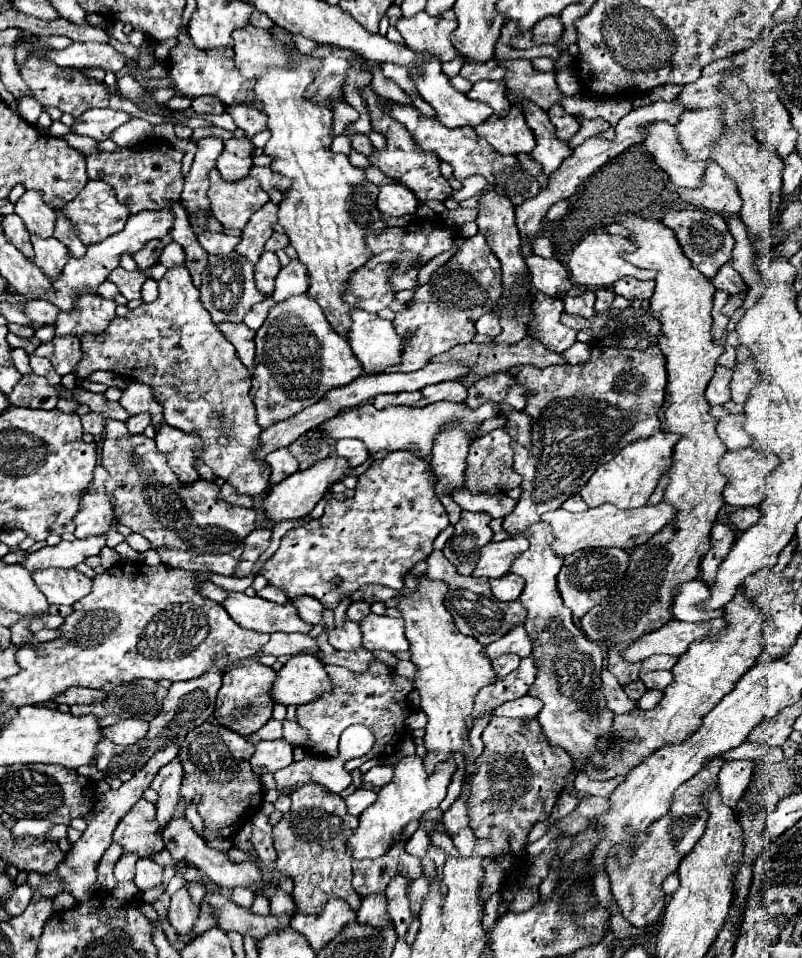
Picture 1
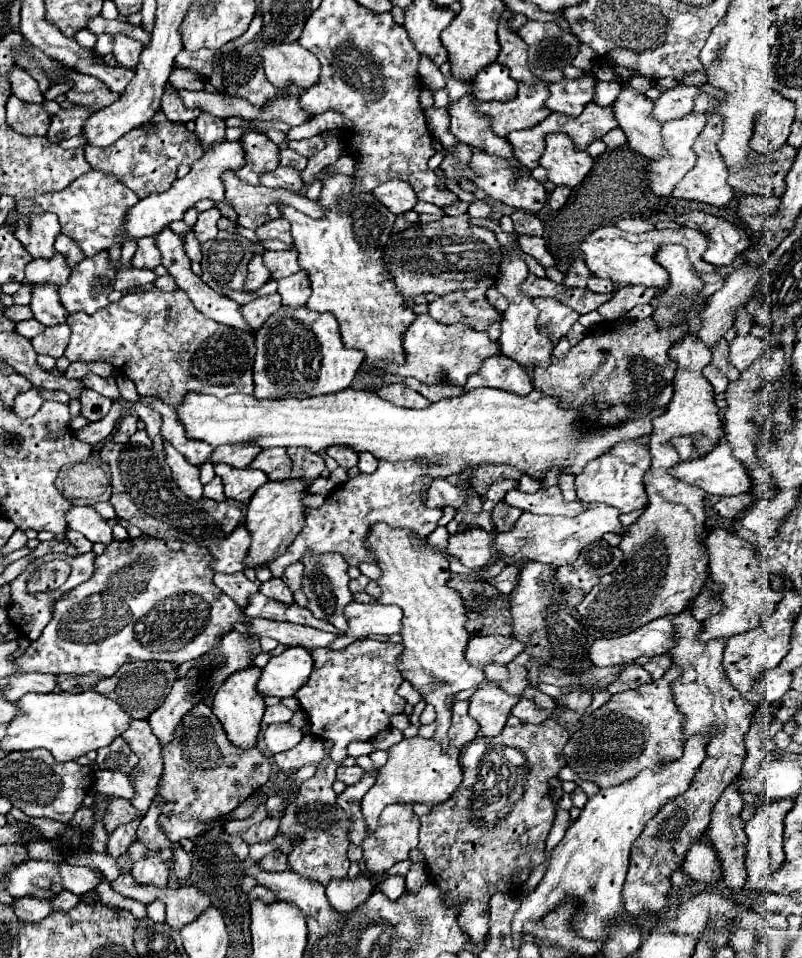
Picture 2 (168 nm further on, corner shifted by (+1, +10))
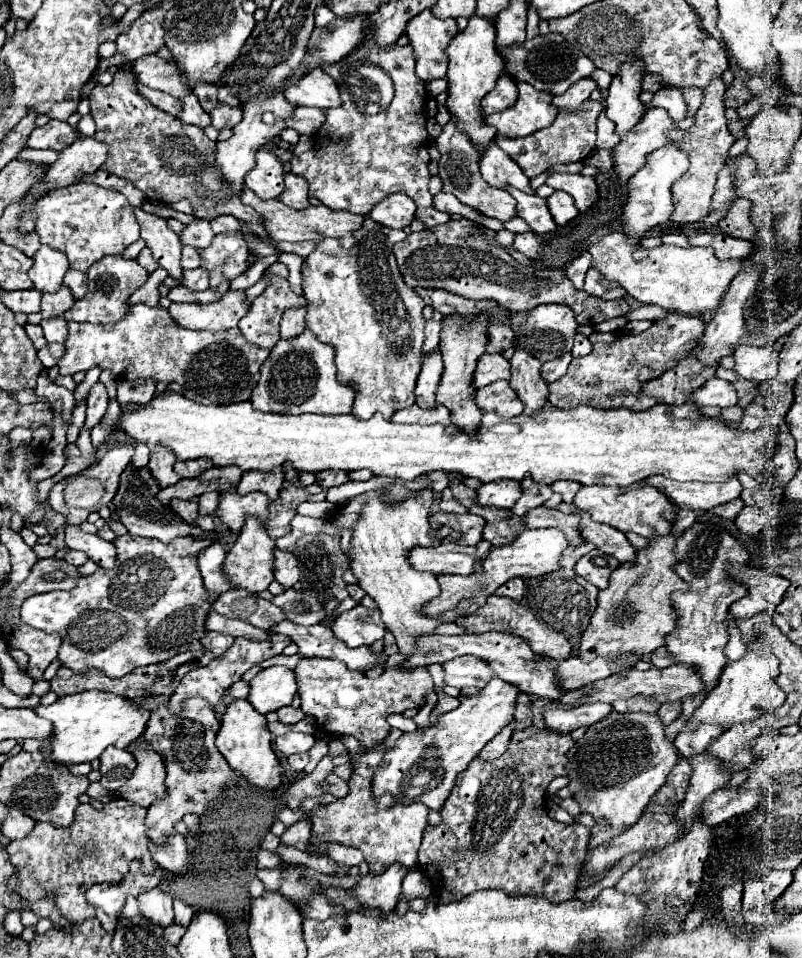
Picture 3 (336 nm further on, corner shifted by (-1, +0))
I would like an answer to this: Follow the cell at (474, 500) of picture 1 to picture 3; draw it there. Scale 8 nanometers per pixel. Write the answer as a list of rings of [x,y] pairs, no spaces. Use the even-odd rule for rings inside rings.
[[[560,504],[556,510],[560,512],[572,512],[572,514],[580,514],[580,524],[578,524],[578,532],[582,534],[582,538],[586,538],[588,542],[596,544],[596,548],[600,548],[604,554],[614,556],[620,562],[632,562],[636,558],[636,550],[634,546],[626,540],[626,536],[606,524],[594,522],[586,512],[570,506],[570,504]]]

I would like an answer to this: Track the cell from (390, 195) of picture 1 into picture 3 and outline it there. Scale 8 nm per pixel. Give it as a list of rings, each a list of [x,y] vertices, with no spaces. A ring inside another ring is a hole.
[[[390,194],[384,198],[384,202],[378,202],[372,208],[370,216],[382,226],[402,230],[404,226],[410,226],[410,222],[414,220],[414,210],[416,204],[406,194]]]

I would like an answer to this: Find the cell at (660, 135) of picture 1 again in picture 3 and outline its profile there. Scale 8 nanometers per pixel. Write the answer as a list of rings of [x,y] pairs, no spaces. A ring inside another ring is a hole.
[[[622,64],[618,76],[614,76],[608,98],[606,98],[606,116],[616,124],[616,134],[622,136],[632,130],[640,118],[646,114],[646,106],[640,100],[640,84],[642,84],[642,66]]]

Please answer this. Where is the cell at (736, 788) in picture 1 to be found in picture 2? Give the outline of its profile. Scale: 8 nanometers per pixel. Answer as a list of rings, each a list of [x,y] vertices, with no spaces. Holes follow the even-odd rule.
[[[730,784],[722,798],[718,800],[718,804],[714,806],[714,812],[712,812],[712,822],[708,826],[708,838],[712,838],[712,844],[714,844],[714,850],[720,858],[720,864],[722,864],[722,876],[724,876],[724,884],[726,888],[734,890],[734,892],[740,892],[744,882],[746,882],[746,868],[744,868],[744,854],[746,854],[746,834],[744,834],[744,822],[740,818],[740,812],[744,808],[744,802],[742,802],[742,796],[738,792],[738,788],[734,784]]]

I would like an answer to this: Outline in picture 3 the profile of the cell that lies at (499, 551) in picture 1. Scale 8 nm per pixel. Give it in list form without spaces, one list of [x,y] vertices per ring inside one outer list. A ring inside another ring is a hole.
[[[452,534],[444,538],[442,544],[436,548],[416,546],[408,556],[410,564],[416,570],[426,570],[434,574],[472,574],[476,562],[476,546],[462,546],[456,540],[458,534]]]

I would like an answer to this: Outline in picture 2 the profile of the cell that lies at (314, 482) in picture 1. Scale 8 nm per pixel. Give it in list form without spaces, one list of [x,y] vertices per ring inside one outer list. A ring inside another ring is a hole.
[[[284,480],[284,482],[266,482],[260,486],[246,512],[244,526],[252,536],[252,544],[248,548],[248,556],[244,558],[246,568],[264,568],[270,560],[276,560],[288,544],[296,538],[296,534],[304,528],[304,504],[302,498],[306,496],[304,480]]]

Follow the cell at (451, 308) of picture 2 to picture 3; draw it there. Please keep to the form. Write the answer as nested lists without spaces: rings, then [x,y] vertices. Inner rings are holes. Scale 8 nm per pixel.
[[[490,322],[486,326],[488,330],[488,344],[486,344],[486,352],[504,352],[506,348],[512,346],[514,340],[514,332],[510,326],[500,324],[500,322]]]

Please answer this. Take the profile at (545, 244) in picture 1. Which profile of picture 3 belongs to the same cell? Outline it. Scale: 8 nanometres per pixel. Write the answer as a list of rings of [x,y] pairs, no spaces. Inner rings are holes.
[[[512,218],[512,220],[508,220],[508,222],[504,224],[504,228],[510,230],[510,232],[514,232],[514,234],[522,234],[522,232],[530,232],[530,230],[532,230],[522,218]]]

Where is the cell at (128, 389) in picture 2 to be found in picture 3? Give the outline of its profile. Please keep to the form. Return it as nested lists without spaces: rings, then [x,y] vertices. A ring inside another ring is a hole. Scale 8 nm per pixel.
[[[198,458],[198,460],[186,460],[186,462],[176,462],[174,470],[180,474],[180,478],[196,478],[204,470],[212,468],[214,464],[208,458]]]

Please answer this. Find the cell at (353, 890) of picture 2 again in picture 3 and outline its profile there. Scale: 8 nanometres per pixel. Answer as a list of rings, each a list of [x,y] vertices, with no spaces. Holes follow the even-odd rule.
[[[400,864],[388,866],[382,874],[368,872],[358,880],[358,884],[352,888],[352,896],[364,906],[364,908],[378,908],[382,912],[394,910],[398,896],[400,896],[400,884],[406,876],[406,868]]]

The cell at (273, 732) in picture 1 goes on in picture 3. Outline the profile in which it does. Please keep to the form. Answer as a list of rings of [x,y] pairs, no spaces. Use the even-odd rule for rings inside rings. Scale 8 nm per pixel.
[[[286,706],[286,708],[280,708],[278,712],[278,720],[282,722],[282,724],[296,724],[296,722],[300,722],[302,718],[304,718],[304,712],[298,708],[292,708],[292,706]]]

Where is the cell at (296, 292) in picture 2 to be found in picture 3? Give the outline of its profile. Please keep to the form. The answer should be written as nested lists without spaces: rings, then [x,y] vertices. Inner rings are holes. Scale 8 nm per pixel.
[[[300,306],[300,308],[286,308],[284,316],[280,320],[280,336],[282,338],[286,338],[286,336],[298,336],[306,328],[304,316],[306,316],[304,306]]]

